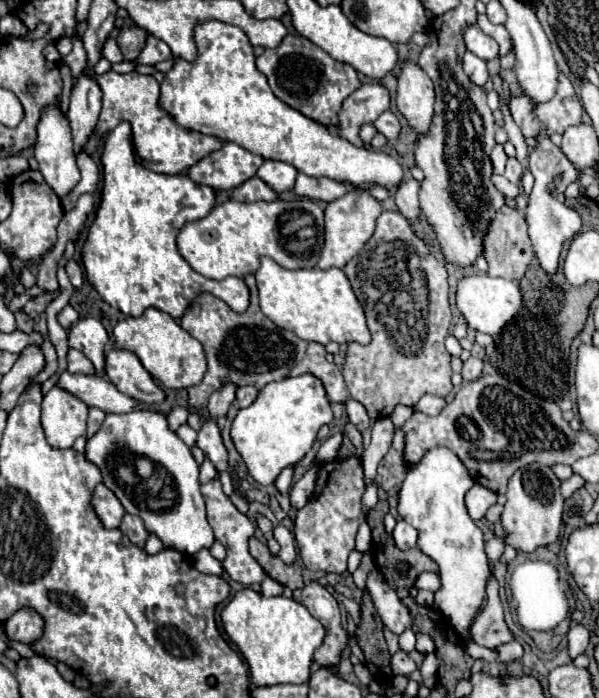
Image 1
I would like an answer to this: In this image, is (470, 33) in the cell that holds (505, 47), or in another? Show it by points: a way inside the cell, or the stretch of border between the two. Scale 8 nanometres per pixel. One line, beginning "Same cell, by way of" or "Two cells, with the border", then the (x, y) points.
Two cells, with the border (477, 23), (477, 26), (487, 36), (491, 36), (499, 45), (498, 56)

